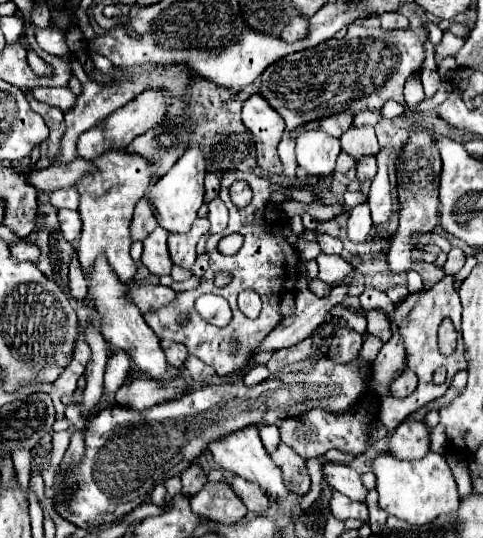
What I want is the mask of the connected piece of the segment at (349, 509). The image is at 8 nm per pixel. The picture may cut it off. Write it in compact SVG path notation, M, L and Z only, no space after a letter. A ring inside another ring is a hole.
M334 491L332 493L332 499L330 499L330 511L336 519L362 519L362 521L368 521L368 509L366 509L366 503L360 503L360 501L350 501L346 495Z

